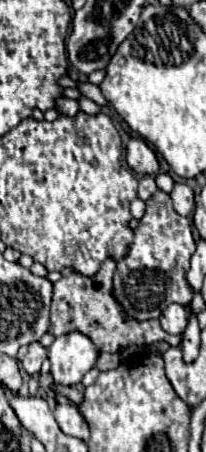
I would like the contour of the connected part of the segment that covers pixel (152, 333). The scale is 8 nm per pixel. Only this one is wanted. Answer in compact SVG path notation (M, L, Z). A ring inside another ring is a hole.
M107 258L94 277L72 272L68 276L62 277L57 286L54 283L50 309L50 333L54 337L58 337L58 335L64 335L68 331L80 331L94 341L98 351L108 351L108 353L116 353L126 345L152 345L152 343L158 343L158 341L166 341L172 347L180 345L182 337L180 335L168 335L160 327L158 319L144 321L144 323L138 323L138 321L126 323L126 313L116 303L116 299L110 295L112 275L115 271L116 262L112 258ZM57 293L60 293L60 295Z

